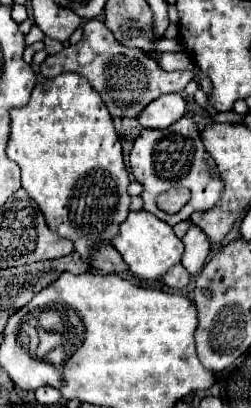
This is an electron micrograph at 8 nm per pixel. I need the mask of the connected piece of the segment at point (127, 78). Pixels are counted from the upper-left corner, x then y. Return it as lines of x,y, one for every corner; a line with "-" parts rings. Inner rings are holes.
89,20
83,30
85,36
79,44
67,46
59,54
47,56
39,66
39,72
43,78
53,78
61,72
77,72
85,76
89,84
103,96
113,118
137,118
149,102
153,102
161,94
183,92
183,88
193,80
193,74
189,70
165,72
149,54
135,48
125,48
99,20
-
83,52
87,52
87,58
83,56

